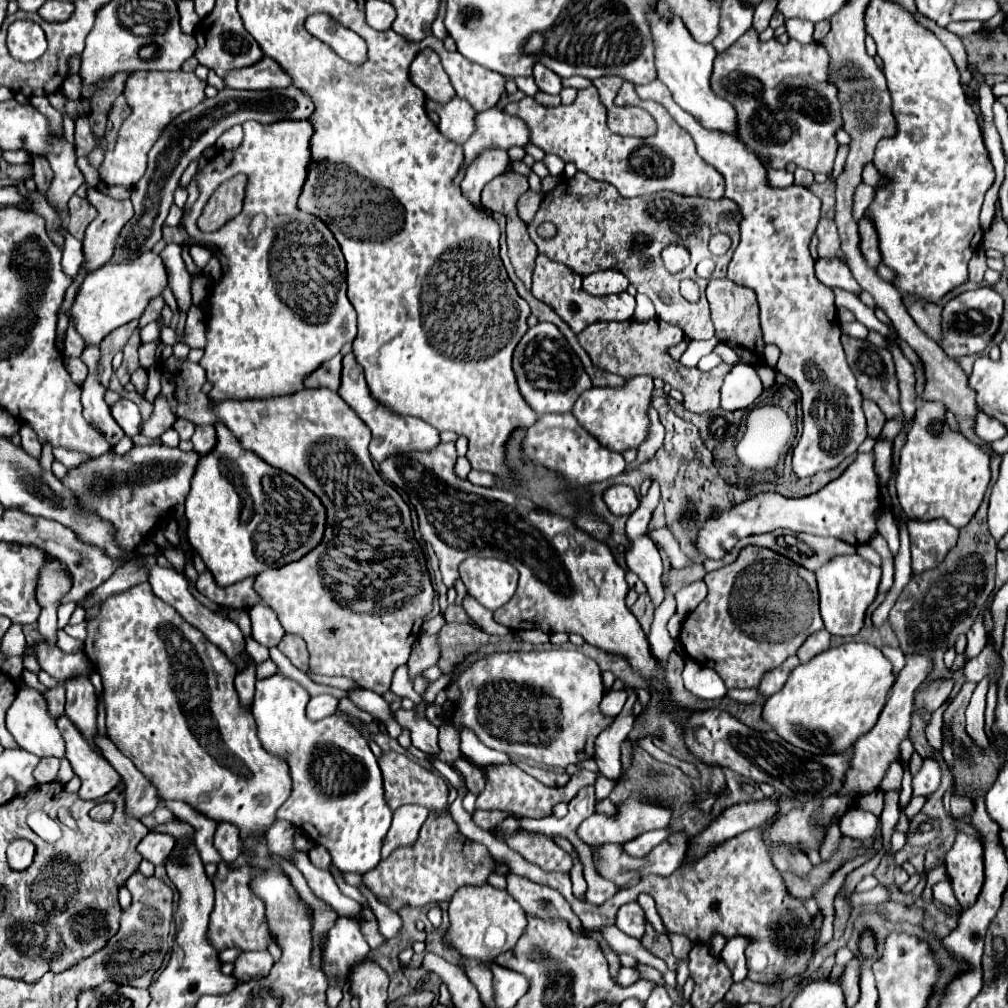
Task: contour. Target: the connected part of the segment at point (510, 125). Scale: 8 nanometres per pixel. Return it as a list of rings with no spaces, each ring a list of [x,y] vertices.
[[[488,109],[475,117],[476,131],[464,143],[464,165],[460,167],[454,183],[460,185],[470,163],[486,149],[504,149],[508,151],[514,145],[528,143],[528,129],[516,117],[508,117],[504,111]]]

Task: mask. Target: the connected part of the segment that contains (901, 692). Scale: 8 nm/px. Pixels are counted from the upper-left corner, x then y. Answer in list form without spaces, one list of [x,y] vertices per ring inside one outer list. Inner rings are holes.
[[[904,653],[906,657],[906,667],[898,673],[896,677],[896,683],[892,687],[892,693],[876,721],[876,725],[866,733],[862,735],[856,743],[854,743],[854,757],[852,757],[852,769],[848,771],[848,779],[844,779],[844,789],[840,793],[848,793],[848,791],[856,791],[858,795],[864,795],[868,791],[874,791],[888,765],[892,761],[898,759],[898,745],[902,739],[908,737],[908,729],[910,729],[910,713],[912,713],[912,693],[914,689],[924,683],[924,679],[928,677],[928,673],[932,673],[932,659],[928,655],[914,655],[914,653]]]

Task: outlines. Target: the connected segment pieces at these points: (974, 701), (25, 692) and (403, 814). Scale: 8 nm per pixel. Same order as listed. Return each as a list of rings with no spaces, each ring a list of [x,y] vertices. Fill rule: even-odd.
[[[984,677],[980,683],[976,683],[974,693],[970,697],[968,709],[966,709],[966,731],[972,739],[976,739],[978,745],[988,745],[986,743],[986,733],[984,733],[984,707],[986,707],[986,691],[988,691],[988,679]]]
[[[30,687],[18,689],[14,703],[10,705],[10,709],[6,713],[6,729],[10,731],[10,735],[22,749],[26,749],[38,757],[44,757],[44,755],[54,755],[58,759],[64,757],[62,735],[60,735],[60,731],[56,731],[54,719],[48,717],[48,713],[44,709],[44,701],[36,689],[30,689]]]
[[[402,805],[394,811],[390,831],[382,843],[382,859],[390,857],[390,853],[396,851],[398,847],[410,847],[416,843],[426,813],[428,811],[424,807],[416,807],[416,805]]]

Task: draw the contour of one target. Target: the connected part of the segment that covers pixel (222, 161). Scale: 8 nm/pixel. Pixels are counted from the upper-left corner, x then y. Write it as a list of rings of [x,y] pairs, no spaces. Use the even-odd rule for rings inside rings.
[[[248,121],[242,127],[242,143],[232,151],[216,151],[216,155],[198,171],[200,197],[196,201],[196,211],[188,209],[180,221],[190,241],[212,247],[214,255],[226,259],[222,277],[206,297],[210,315],[206,323],[206,349],[200,365],[206,369],[206,379],[214,385],[208,393],[212,401],[264,399],[298,391],[304,387],[302,379],[306,375],[326,359],[332,359],[344,343],[352,343],[356,337],[356,311],[352,311],[346,297],[346,263],[340,245],[318,217],[296,209],[296,197],[300,195],[300,185],[304,185],[308,167],[308,139],[312,135],[312,125],[306,121],[276,121],[268,125]],[[238,173],[248,177],[242,211],[218,231],[200,233],[196,227],[200,209],[220,183]],[[258,213],[268,217],[268,225],[260,235],[252,235],[248,223]]]

